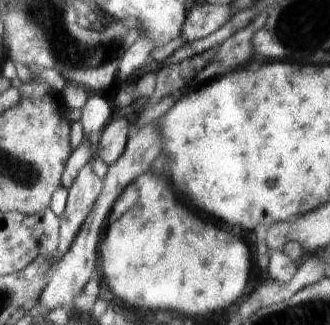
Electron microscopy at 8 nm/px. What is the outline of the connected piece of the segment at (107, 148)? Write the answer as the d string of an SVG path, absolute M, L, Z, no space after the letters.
M117 115L103 131L98 146L98 157L111 166L126 153L130 141L130 121L126 117L121 118Z

